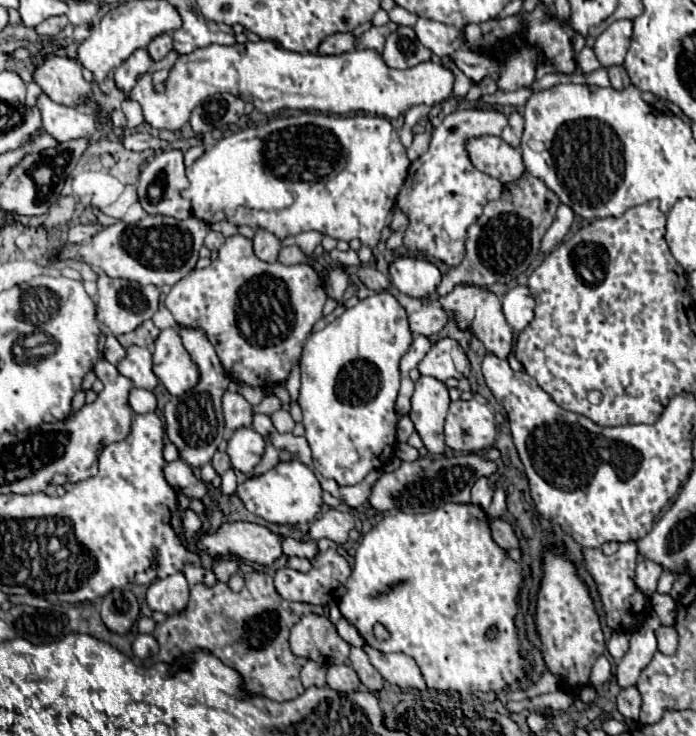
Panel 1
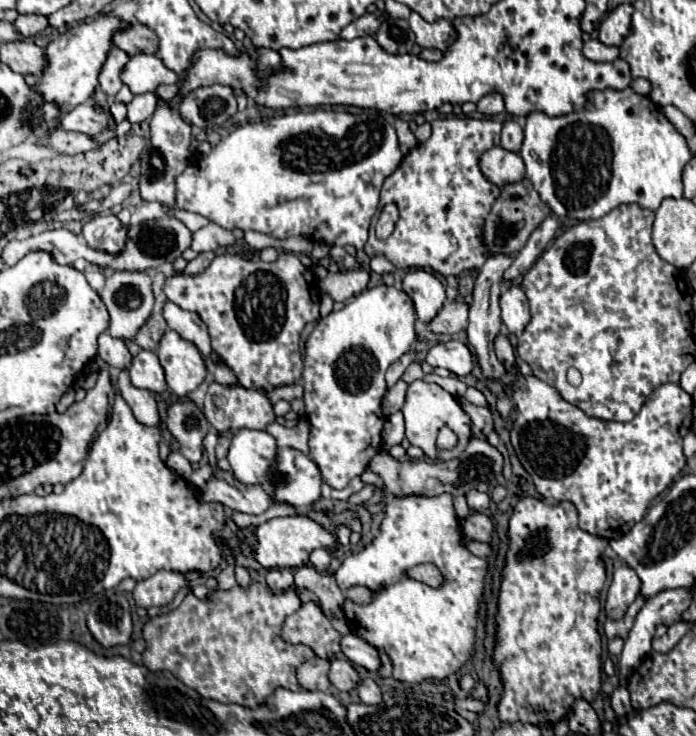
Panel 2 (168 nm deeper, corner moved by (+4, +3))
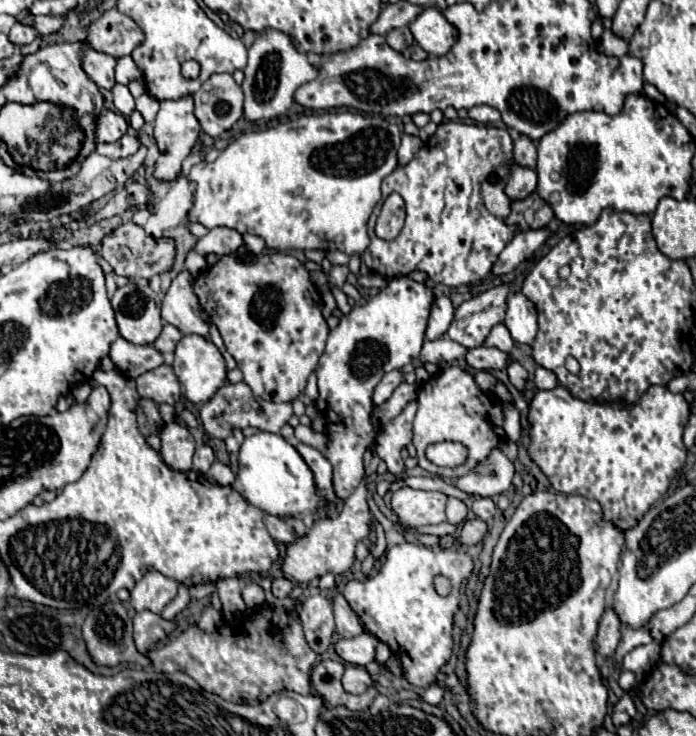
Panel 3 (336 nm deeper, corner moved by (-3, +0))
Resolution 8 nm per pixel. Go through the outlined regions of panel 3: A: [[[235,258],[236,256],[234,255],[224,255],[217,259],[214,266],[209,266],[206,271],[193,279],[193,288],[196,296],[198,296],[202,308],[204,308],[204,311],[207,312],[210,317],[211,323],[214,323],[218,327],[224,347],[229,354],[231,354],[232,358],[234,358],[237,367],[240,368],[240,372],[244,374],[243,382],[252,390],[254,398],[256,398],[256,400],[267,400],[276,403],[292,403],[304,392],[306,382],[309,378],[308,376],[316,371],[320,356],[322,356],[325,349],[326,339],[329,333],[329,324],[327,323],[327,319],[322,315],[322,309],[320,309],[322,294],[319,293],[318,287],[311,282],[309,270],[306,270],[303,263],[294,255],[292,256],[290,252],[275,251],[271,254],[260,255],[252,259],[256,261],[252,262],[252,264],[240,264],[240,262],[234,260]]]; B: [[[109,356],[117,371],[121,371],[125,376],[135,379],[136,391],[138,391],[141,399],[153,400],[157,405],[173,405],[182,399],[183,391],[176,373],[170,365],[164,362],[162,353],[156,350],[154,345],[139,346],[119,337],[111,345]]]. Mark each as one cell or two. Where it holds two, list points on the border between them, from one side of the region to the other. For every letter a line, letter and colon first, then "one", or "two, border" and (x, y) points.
A: one
B: two, border (165, 363), (161, 363), (157, 367), (145, 371), (134, 378)

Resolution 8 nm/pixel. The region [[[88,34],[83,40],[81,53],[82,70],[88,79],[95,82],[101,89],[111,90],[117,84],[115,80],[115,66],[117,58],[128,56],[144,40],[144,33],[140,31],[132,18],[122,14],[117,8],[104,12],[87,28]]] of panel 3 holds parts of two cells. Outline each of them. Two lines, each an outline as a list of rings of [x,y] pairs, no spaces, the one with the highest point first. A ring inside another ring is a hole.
[[[117,8],[104,12],[88,26],[87,31],[83,47],[93,48],[116,59],[130,55],[132,49],[144,40],[144,33],[134,20]]]
[[[83,47],[81,53],[82,70],[88,79],[101,89],[111,90],[117,84],[115,80],[116,58],[93,48]]]

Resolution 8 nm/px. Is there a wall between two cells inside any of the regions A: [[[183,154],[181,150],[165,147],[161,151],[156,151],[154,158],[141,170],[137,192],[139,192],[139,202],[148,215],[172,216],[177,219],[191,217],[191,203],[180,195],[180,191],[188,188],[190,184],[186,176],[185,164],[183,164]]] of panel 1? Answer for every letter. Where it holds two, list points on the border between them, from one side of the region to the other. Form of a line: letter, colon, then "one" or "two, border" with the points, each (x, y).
A: one

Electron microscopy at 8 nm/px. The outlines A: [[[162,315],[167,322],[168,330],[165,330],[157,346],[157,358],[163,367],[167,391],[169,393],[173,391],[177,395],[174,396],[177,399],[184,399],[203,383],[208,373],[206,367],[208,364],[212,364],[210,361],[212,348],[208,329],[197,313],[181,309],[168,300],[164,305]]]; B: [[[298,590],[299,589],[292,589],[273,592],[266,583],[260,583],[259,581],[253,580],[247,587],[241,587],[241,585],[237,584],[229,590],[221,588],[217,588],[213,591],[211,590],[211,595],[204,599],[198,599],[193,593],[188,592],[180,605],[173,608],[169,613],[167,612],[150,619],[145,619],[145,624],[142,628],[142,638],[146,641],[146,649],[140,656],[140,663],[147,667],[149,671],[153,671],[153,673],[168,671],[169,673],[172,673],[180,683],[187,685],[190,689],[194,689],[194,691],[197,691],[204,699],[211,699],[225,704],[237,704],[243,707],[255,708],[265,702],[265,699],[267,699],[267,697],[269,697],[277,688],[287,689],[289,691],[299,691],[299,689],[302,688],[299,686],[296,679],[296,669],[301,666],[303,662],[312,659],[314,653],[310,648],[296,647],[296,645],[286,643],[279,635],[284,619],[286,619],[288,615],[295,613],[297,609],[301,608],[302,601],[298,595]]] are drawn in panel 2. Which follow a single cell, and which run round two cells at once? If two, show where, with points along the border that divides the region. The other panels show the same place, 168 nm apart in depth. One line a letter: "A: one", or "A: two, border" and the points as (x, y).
A: two, border (168, 329), (174, 330), (188, 340), (207, 364)
B: one

